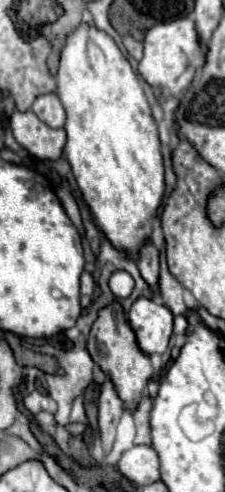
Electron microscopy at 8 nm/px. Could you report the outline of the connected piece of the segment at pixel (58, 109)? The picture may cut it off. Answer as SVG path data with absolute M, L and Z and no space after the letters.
M46 93L46 95L40 95L34 105L32 105L32 111L36 113L36 117L40 121L44 121L46 125L50 127L64 127L64 107L58 99L56 93Z

